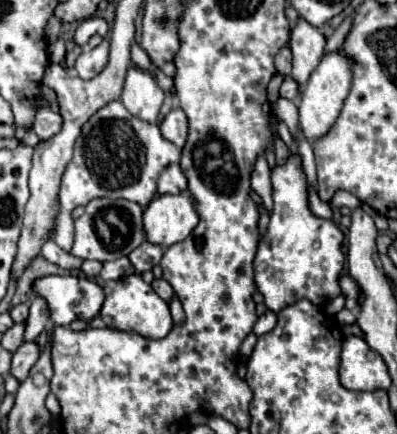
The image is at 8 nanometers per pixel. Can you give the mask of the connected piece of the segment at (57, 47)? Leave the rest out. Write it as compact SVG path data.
M58 39L56 42L49 44L48 55L51 62L53 63L62 62L66 55L65 42L62 39Z

